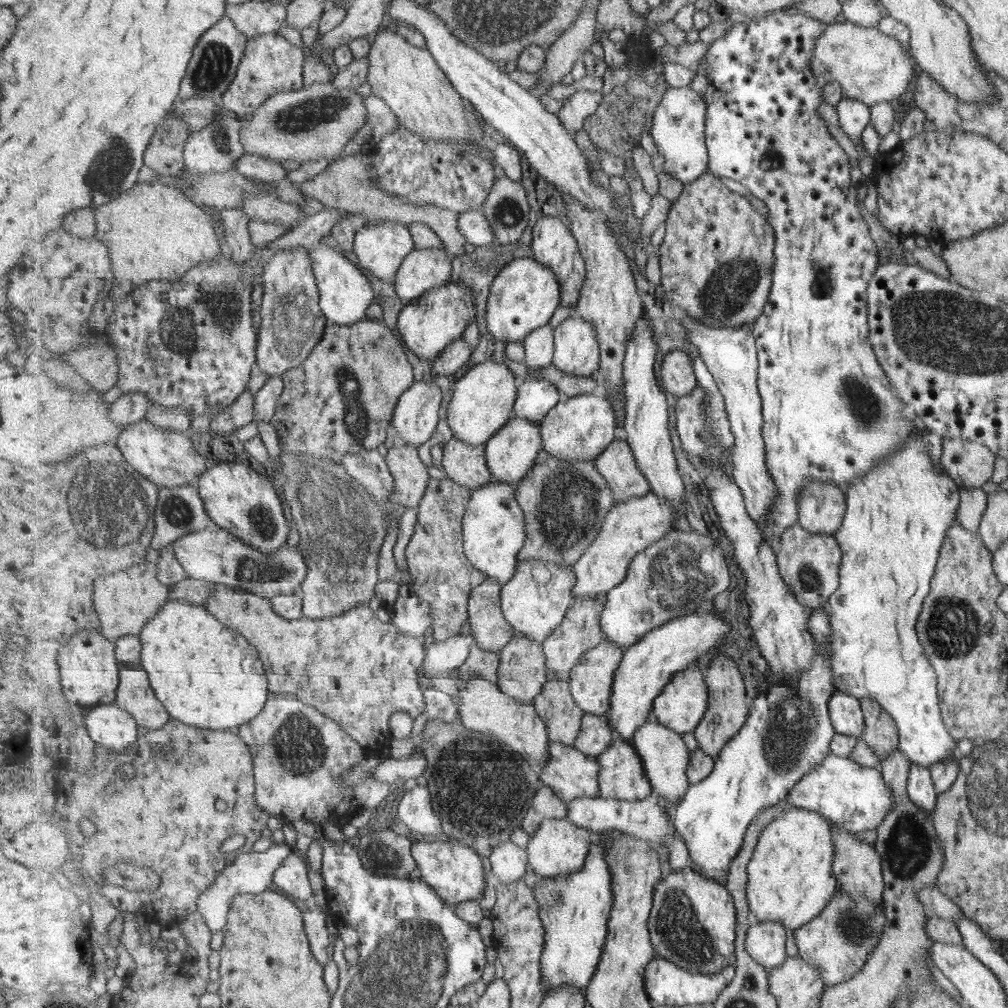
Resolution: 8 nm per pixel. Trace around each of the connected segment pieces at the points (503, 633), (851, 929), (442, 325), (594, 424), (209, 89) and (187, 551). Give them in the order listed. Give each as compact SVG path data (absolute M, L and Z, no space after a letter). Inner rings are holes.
M488 578L472 590L468 609L468 622L477 645L487 651L499 653L516 634L502 610L503 586L501 581Z
M839 890L825 910L805 926L793 932L799 955L821 973L826 986L851 979L864 968L880 943L885 915L882 905L875 906L867 897L853 897Z
M449 280L449 283L429 290L418 299L410 301L401 311L398 330L408 349L421 359L437 361L440 354L454 341L464 337L468 327L477 322L477 299L473 289L463 281Z
M601 392L581 394L563 398L541 422L540 429L544 450L556 458L568 462L594 462L608 448L609 442L617 438L617 412L613 410L612 402Z
M226 14L213 28L207 30L196 44L188 73L183 79L180 99L201 97L220 101L236 77L238 66L244 57L245 50L247 50L248 42L247 35L241 33L237 29L235 21Z
M213 520L204 529L176 540L171 548L189 573L189 578L238 587L263 598L300 594L300 586L309 574L307 559L301 554L297 544L289 546L285 543L273 553L263 553L261 549L243 542Z

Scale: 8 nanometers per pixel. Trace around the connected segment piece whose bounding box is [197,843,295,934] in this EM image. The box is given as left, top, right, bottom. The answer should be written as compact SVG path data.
M274 844L265 852L249 852L235 854L230 864L215 877L212 886L201 893L197 901L197 913L200 914L210 934L223 931L229 924L229 912L233 902L241 902L241 896L257 896L266 891L273 883L275 872L283 865L283 861L295 851L285 844Z

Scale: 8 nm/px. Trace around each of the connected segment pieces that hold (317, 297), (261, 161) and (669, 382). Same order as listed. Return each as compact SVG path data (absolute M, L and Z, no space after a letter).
M299 245L277 251L269 260L269 265L265 265L260 281L264 291L256 349L257 371L270 377L281 377L308 361L312 351L324 338L326 327L330 326L321 308L321 288L313 270L311 249Z
M247 152L239 157L235 169L243 172L246 176L255 177L265 182L283 180L283 178L286 178L288 172L281 166L281 161Z
M672 351L663 362L661 380L663 387L681 398L691 395L700 385L694 368L695 359L687 351Z

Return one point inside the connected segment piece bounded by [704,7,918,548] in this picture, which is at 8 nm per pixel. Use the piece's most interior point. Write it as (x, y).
(829, 415)

